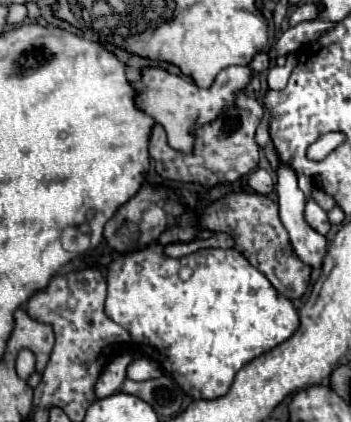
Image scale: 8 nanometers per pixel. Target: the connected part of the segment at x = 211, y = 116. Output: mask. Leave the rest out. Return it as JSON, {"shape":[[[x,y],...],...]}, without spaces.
{"shape":[[[229,66],[219,72],[211,88],[197,88],[189,78],[169,74],[161,68],[145,68],[141,82],[143,90],[137,96],[137,104],[165,128],[171,148],[191,154],[197,126],[215,122],[229,106],[235,106],[239,94],[245,92],[251,82],[251,70],[247,66]]]}

